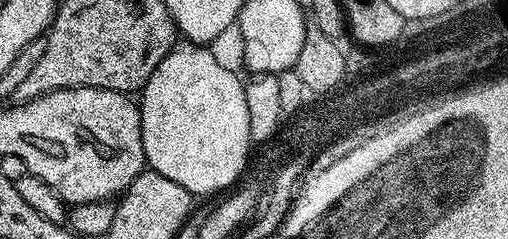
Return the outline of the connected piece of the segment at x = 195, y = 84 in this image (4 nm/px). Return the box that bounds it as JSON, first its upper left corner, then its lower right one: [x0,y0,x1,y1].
[140,46,252,196]

